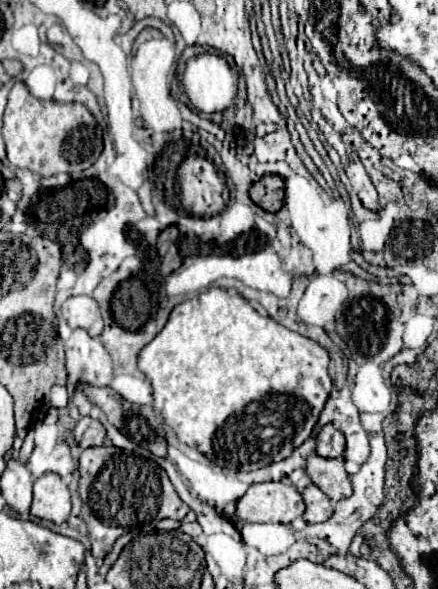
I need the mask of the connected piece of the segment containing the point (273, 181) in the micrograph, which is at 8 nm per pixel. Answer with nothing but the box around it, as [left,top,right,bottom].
[250,174,284,212]

